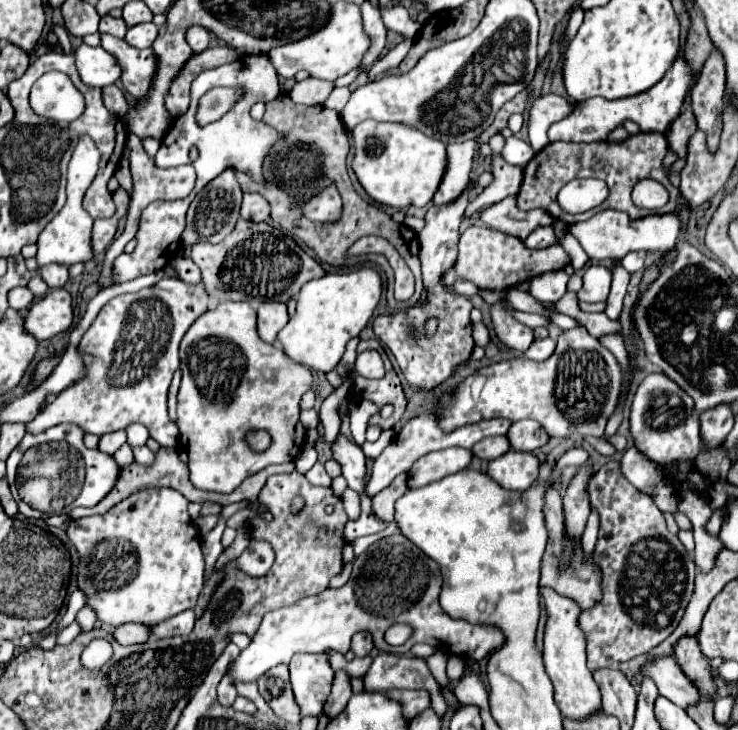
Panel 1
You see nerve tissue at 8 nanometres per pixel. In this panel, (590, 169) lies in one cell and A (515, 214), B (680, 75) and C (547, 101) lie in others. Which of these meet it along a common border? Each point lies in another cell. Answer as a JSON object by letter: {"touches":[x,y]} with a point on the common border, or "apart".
{"A":{"touches":[533,208]},"B":{"touches":[578,142]},"C":{"touches":[543,148]}}

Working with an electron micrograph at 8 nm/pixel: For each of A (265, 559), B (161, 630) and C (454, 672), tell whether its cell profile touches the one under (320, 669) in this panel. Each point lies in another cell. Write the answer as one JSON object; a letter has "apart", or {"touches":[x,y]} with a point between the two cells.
{"A":"apart","B":"apart","C":"apart"}

